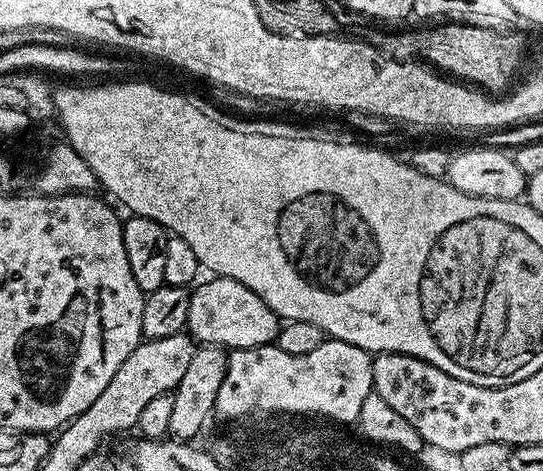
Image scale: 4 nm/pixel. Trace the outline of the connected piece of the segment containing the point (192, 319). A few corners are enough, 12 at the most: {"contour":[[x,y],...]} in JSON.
{"contour":[[210,277],[190,292],[199,344],[239,351],[277,340],[278,314],[248,285]]}

